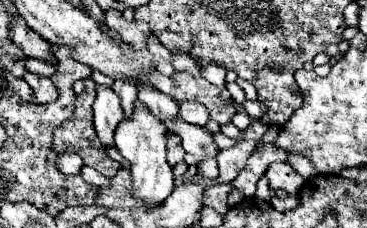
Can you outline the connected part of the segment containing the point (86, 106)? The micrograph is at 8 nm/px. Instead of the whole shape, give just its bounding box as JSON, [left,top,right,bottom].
[53,79,121,177]

